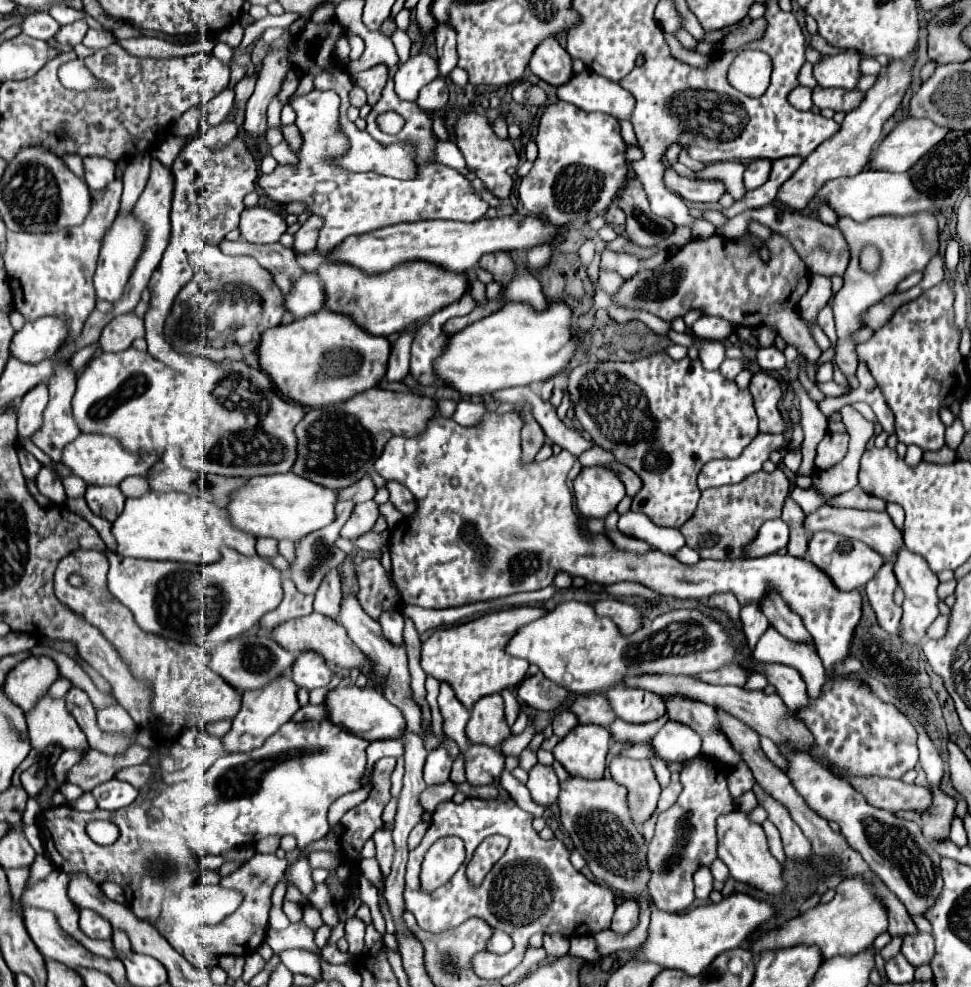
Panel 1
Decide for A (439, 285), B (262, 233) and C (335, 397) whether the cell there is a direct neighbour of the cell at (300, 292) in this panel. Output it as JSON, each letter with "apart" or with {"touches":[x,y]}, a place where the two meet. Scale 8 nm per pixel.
{"A":{"touches":[323,288]},"B":"apart","C":{"touches":[311,313]}}

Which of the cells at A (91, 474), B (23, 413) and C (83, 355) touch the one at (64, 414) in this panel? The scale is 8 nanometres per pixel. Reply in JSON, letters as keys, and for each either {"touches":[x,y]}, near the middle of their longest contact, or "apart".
{"A":{"touches":[66,445]},"B":{"touches":[44,410]},"C":{"touches":[71,369]}}

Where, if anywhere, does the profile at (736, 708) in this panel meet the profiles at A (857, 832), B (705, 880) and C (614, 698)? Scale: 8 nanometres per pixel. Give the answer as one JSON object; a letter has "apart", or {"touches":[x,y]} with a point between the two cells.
{"A":{"touches":[793,748]},"B":"apart","C":{"touches":[643,688]}}

